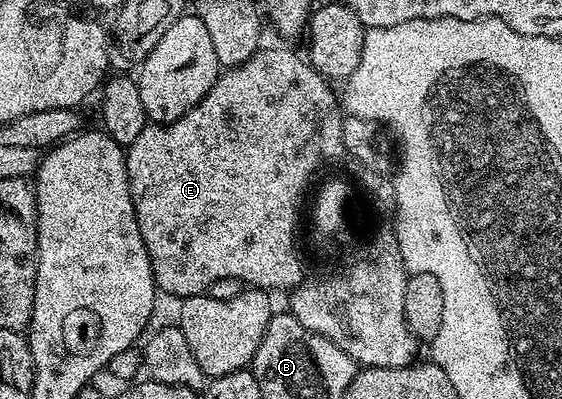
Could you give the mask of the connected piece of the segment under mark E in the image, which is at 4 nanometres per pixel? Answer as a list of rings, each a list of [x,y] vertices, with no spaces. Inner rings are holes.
[[[263,46],[242,64],[223,70],[203,99],[196,105],[192,105],[192,109],[188,109],[184,117],[179,118],[182,123],[176,121],[165,125],[147,125],[140,133],[140,137],[136,137],[136,141],[132,141],[130,146],[125,148],[126,172],[128,177],[134,175],[134,183],[129,183],[130,196],[134,202],[134,215],[136,218],[142,215],[138,228],[140,233],[146,231],[144,245],[150,243],[148,257],[154,270],[154,286],[159,292],[167,291],[170,295],[178,295],[177,297],[200,295],[202,292],[198,287],[202,288],[202,275],[206,275],[206,271],[210,271],[210,275],[220,275],[222,278],[226,278],[226,271],[230,271],[230,277],[238,278],[243,285],[267,293],[274,291],[286,293],[297,287],[295,280],[298,279],[303,260],[299,258],[299,248],[296,246],[300,213],[294,209],[294,199],[302,203],[310,174],[325,159],[334,159],[344,151],[339,140],[340,127],[344,118],[339,96],[325,77],[315,67],[311,67],[301,54],[299,55],[286,47]],[[250,151],[258,151],[258,155],[266,155],[266,159],[270,159],[270,171],[254,171],[254,167],[250,167]],[[222,191],[238,191],[238,195],[222,195]]]

